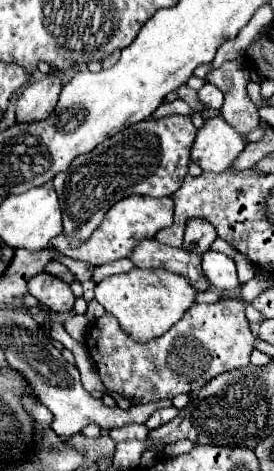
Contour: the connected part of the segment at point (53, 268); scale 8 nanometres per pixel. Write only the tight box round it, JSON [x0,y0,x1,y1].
[44,260,74,284]

